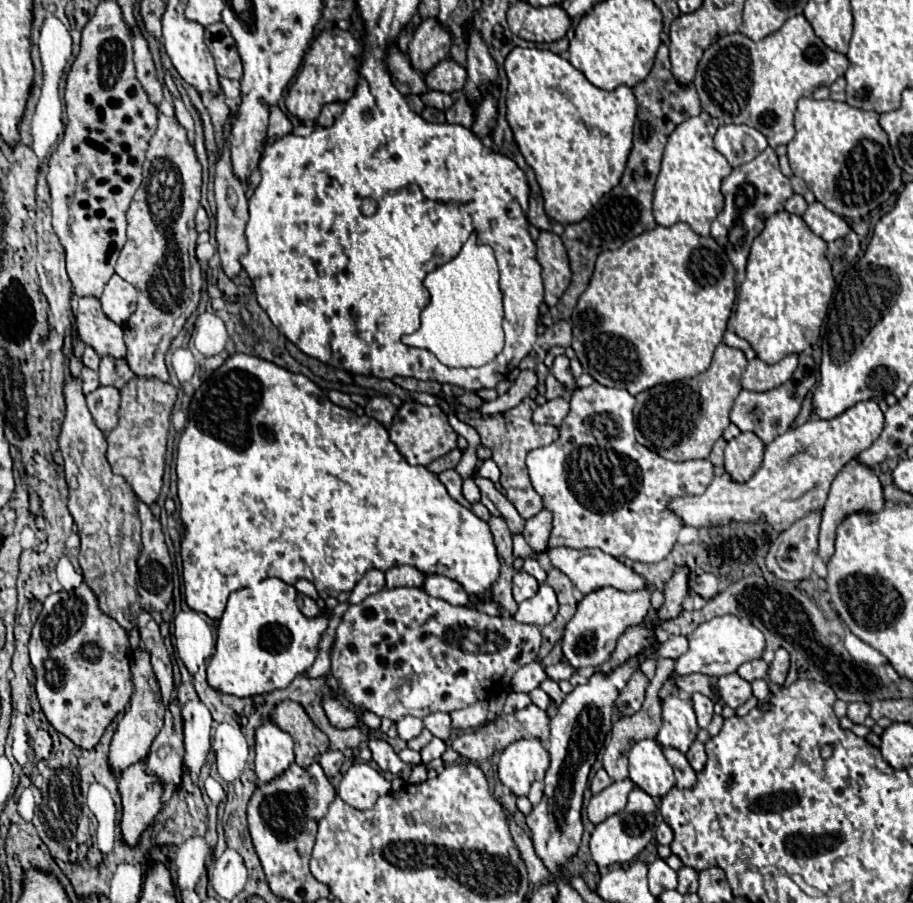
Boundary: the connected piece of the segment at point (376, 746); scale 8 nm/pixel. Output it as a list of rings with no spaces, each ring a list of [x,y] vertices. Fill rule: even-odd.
[[[370,738],[368,746],[370,746],[370,750],[372,750],[374,762],[376,762],[384,772],[400,774],[400,770],[404,768],[404,764],[402,764],[402,760],[398,758],[398,754],[392,750],[392,746],[390,746],[386,740]]]

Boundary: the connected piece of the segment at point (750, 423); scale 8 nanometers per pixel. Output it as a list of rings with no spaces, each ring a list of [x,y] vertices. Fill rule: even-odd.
[[[800,354],[800,364],[796,368],[796,372],[792,374],[792,378],[784,384],[780,384],[774,390],[766,390],[766,392],[752,392],[752,390],[742,390],[740,396],[736,398],[732,412],[730,412],[730,420],[742,430],[750,430],[754,432],[764,444],[770,444],[776,436],[784,434],[790,424],[794,422],[794,418],[800,412],[802,400],[806,398],[806,394],[814,388],[816,384],[816,370],[814,370],[814,360],[806,354]]]

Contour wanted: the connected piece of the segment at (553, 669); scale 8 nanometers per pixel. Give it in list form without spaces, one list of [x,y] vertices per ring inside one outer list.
[[[564,662],[554,664],[554,666],[546,666],[544,670],[546,670],[546,676],[552,678],[552,680],[556,680],[556,682],[560,682],[560,680],[568,680],[568,678],[576,672],[572,666],[568,666],[568,664],[564,664]]]

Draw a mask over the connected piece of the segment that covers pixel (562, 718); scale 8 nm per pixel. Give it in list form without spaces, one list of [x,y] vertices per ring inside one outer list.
[[[596,670],[584,686],[576,686],[562,704],[558,706],[558,714],[550,720],[550,738],[546,742],[546,750],[550,754],[550,768],[544,778],[544,796],[538,806],[526,816],[526,824],[530,828],[536,854],[542,858],[546,868],[558,876],[558,866],[566,866],[566,862],[576,854],[580,838],[582,838],[582,794],[586,790],[588,774],[592,764],[596,762],[598,750],[604,744],[606,734],[612,728],[612,708],[618,698],[618,688],[614,686],[614,674],[604,674]]]

